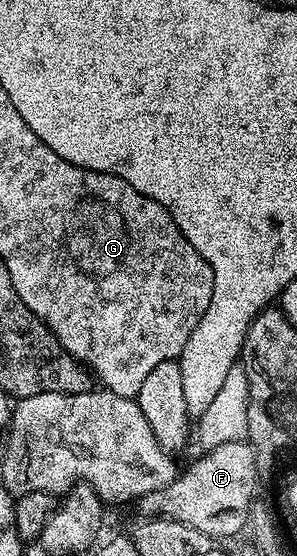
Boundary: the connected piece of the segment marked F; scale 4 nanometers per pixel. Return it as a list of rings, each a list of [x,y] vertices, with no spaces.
[[[235,440],[222,442],[222,446],[214,446],[200,455],[204,456],[177,474],[174,482],[138,497],[141,517],[182,522],[213,538],[236,536],[249,527],[252,501],[258,496],[255,451],[248,442]]]

